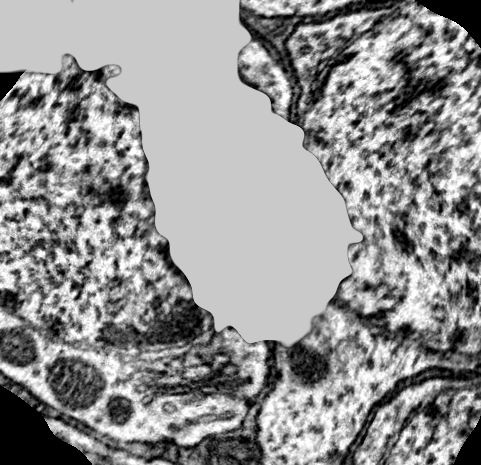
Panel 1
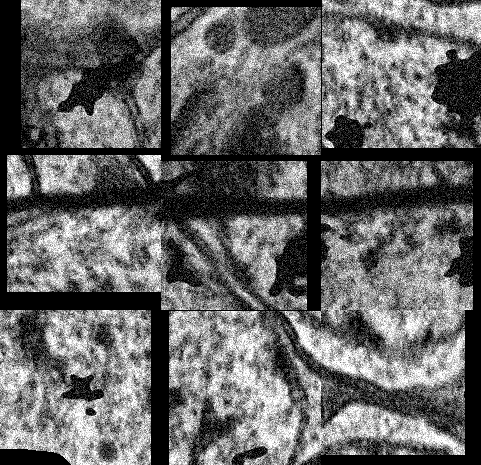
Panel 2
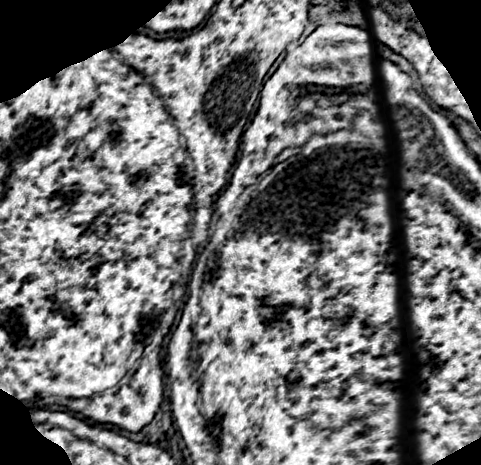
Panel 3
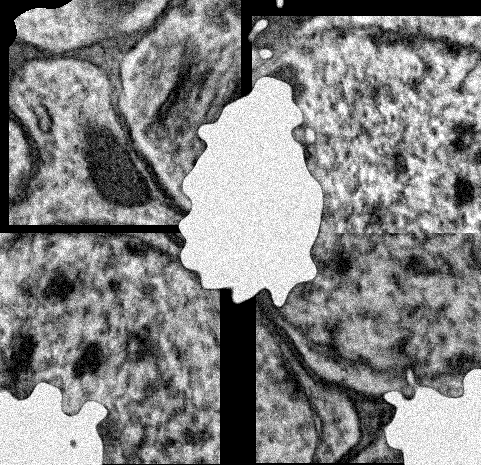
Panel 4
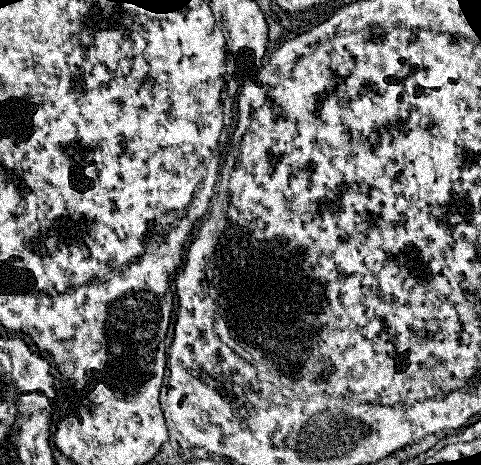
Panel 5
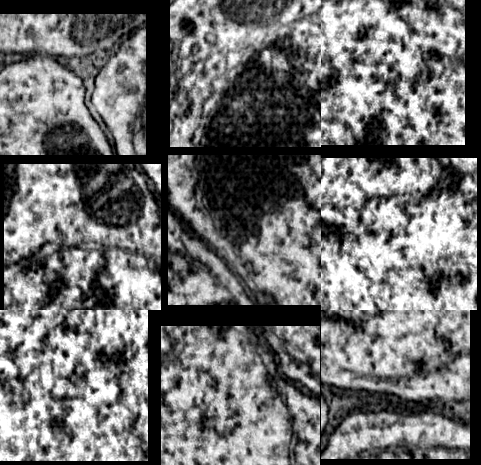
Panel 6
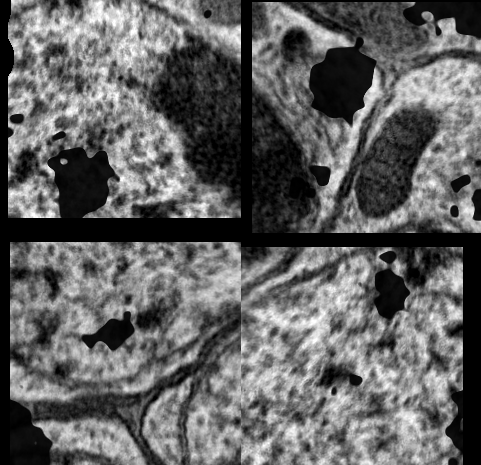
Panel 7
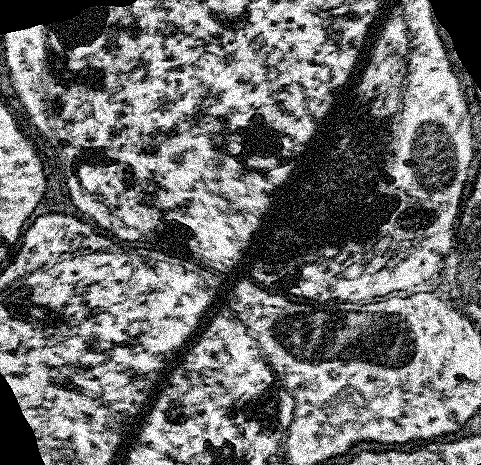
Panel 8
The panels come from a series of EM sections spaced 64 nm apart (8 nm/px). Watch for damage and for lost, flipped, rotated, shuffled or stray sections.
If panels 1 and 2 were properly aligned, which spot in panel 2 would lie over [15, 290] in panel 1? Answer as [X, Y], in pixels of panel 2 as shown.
[388, 47]

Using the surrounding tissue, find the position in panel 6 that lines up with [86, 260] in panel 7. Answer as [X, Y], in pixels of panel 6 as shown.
[397, 262]

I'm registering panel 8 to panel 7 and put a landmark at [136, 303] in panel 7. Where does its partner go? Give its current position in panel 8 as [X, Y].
[140, 162]

